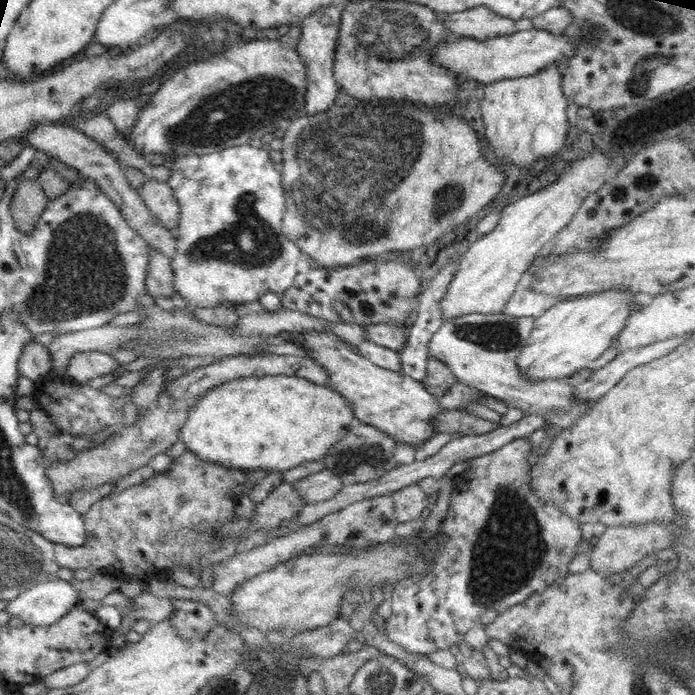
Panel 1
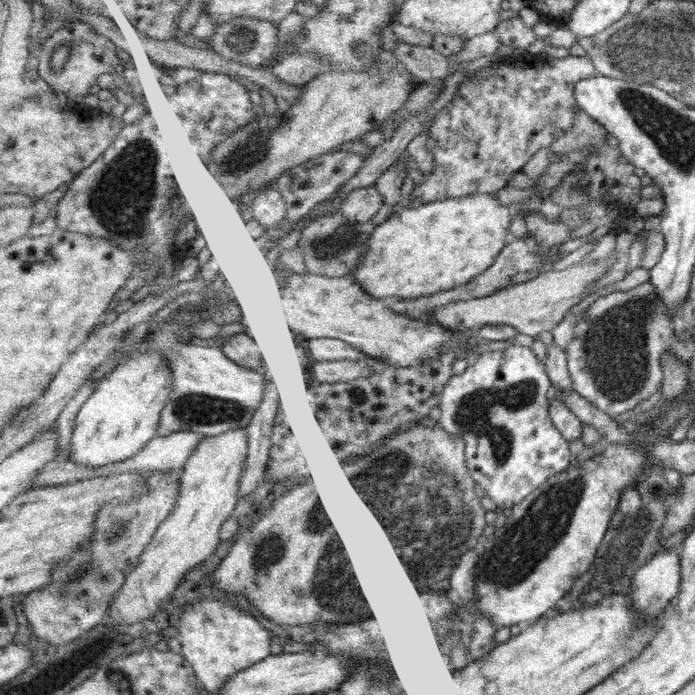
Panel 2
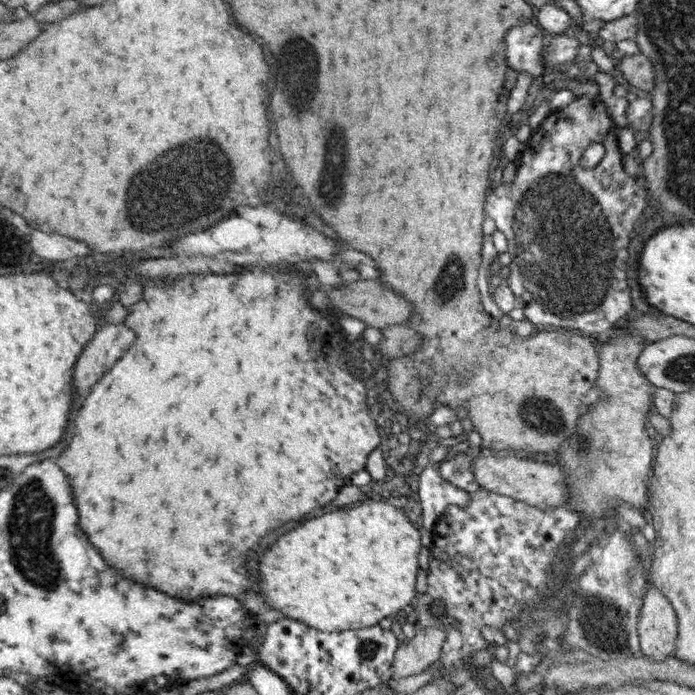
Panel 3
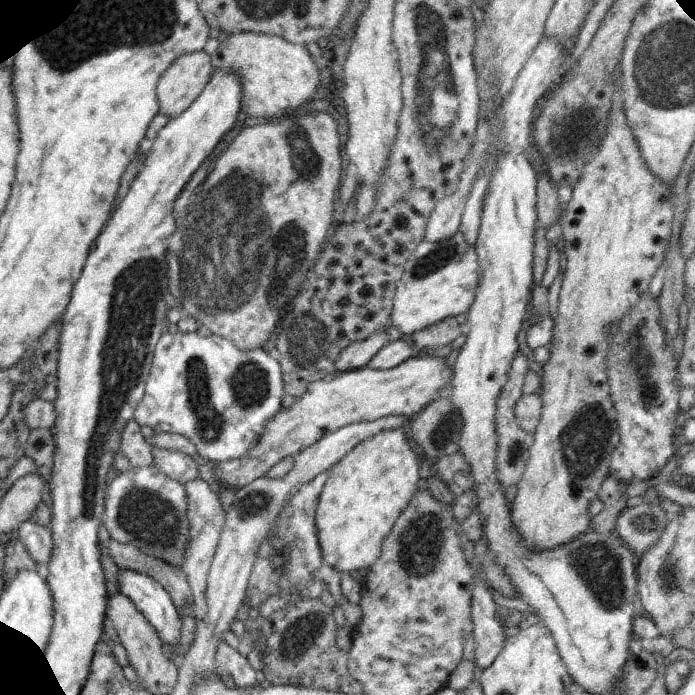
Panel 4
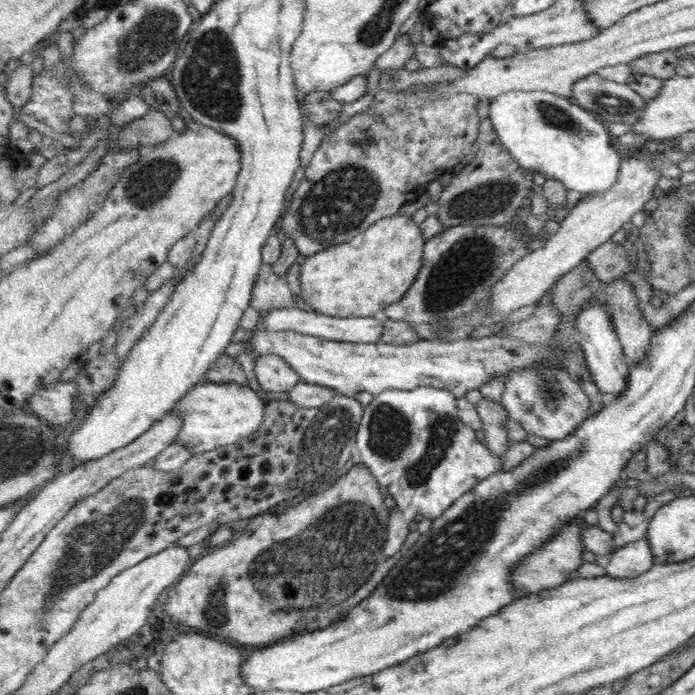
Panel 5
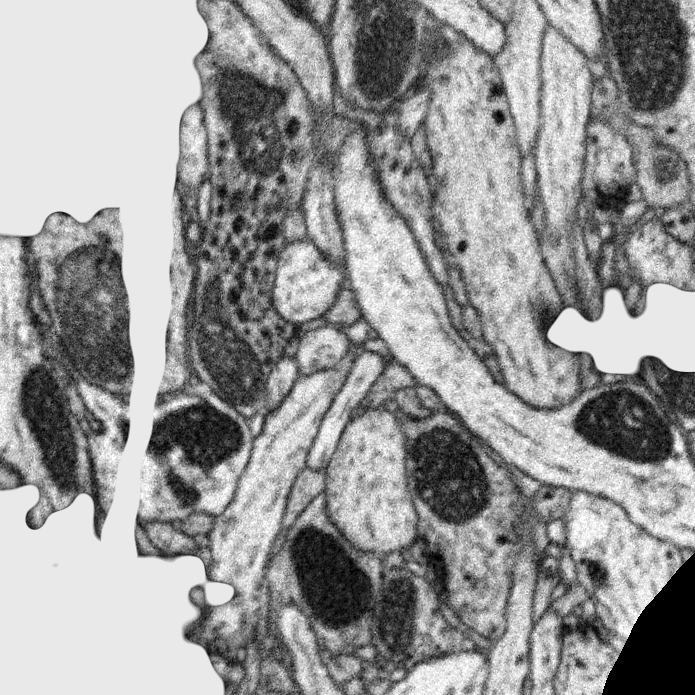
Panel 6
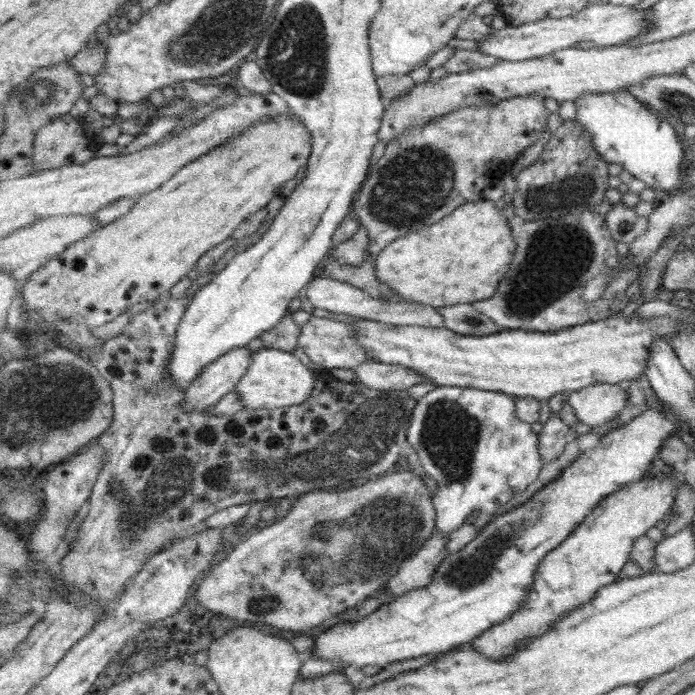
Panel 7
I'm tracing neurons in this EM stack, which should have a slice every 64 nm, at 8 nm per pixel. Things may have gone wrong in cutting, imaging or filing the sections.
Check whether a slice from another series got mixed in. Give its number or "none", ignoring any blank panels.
3

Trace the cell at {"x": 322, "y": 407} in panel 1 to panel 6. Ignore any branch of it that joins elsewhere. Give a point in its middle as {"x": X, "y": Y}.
{"x": 363, "y": 483}

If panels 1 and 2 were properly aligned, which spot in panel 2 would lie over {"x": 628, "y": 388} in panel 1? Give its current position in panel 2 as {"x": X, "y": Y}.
{"x": 41, "y": 375}

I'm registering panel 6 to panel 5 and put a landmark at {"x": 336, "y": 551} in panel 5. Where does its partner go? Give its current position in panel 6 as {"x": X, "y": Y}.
{"x": 98, "y": 335}

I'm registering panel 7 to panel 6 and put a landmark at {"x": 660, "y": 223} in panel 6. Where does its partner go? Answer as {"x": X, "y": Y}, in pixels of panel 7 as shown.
{"x": 103, "y": 75}

